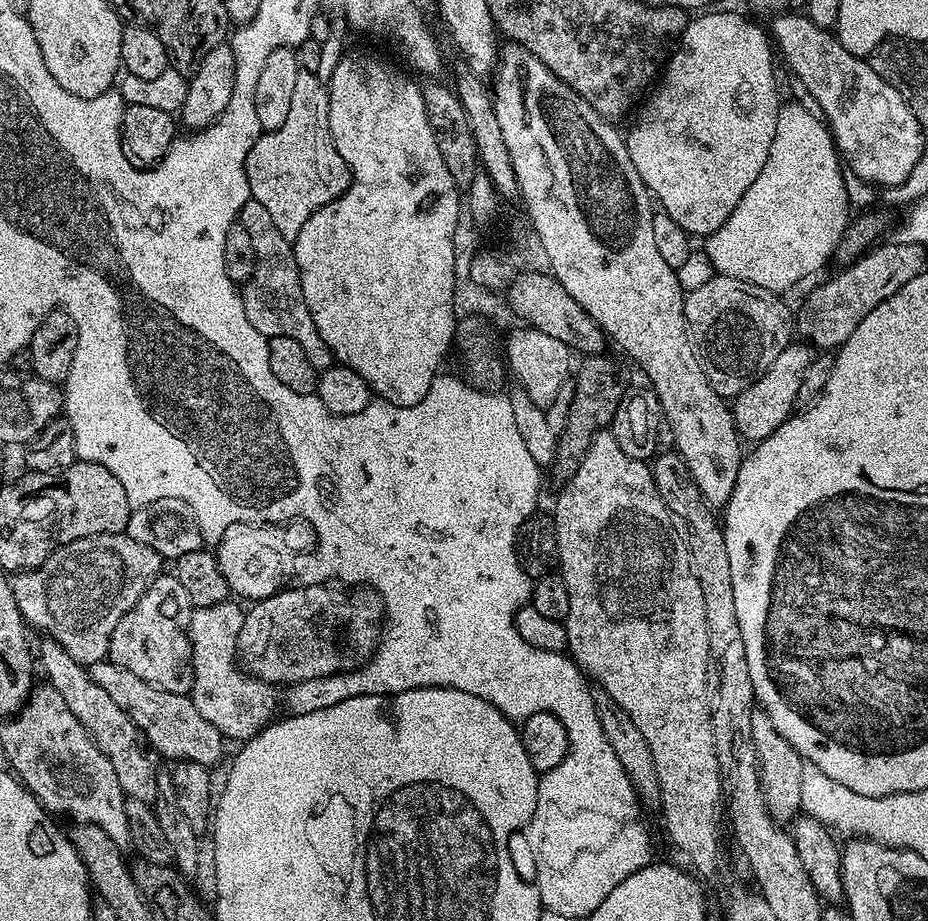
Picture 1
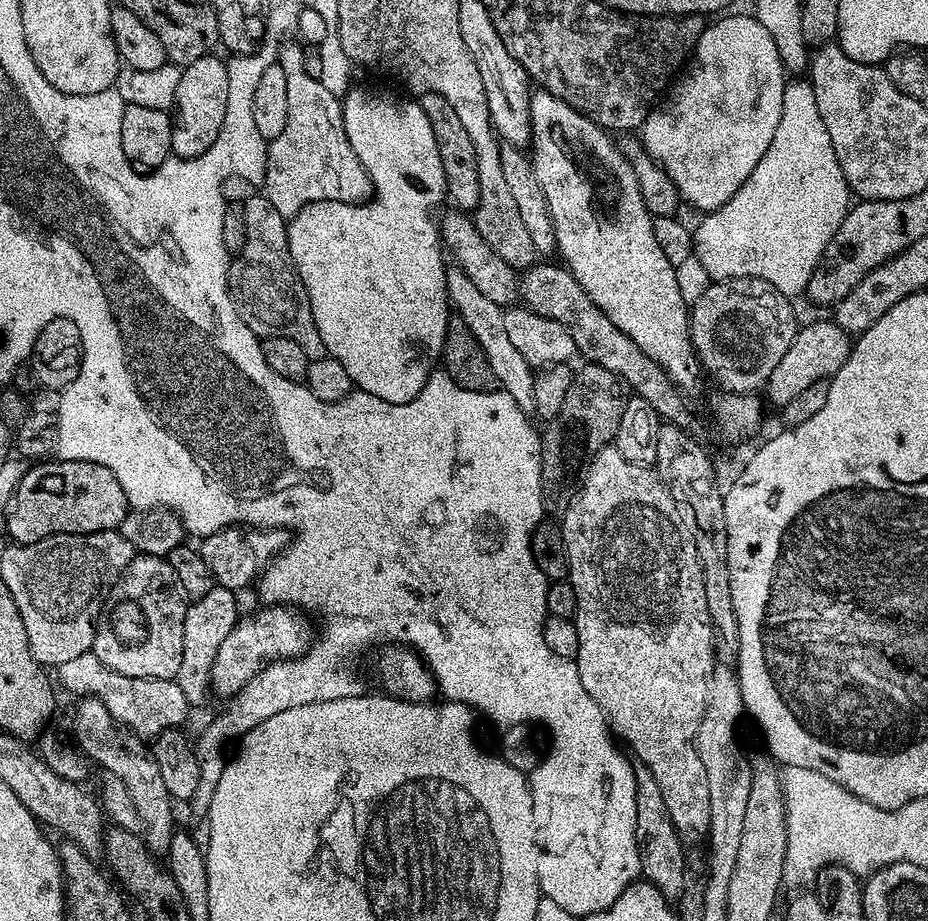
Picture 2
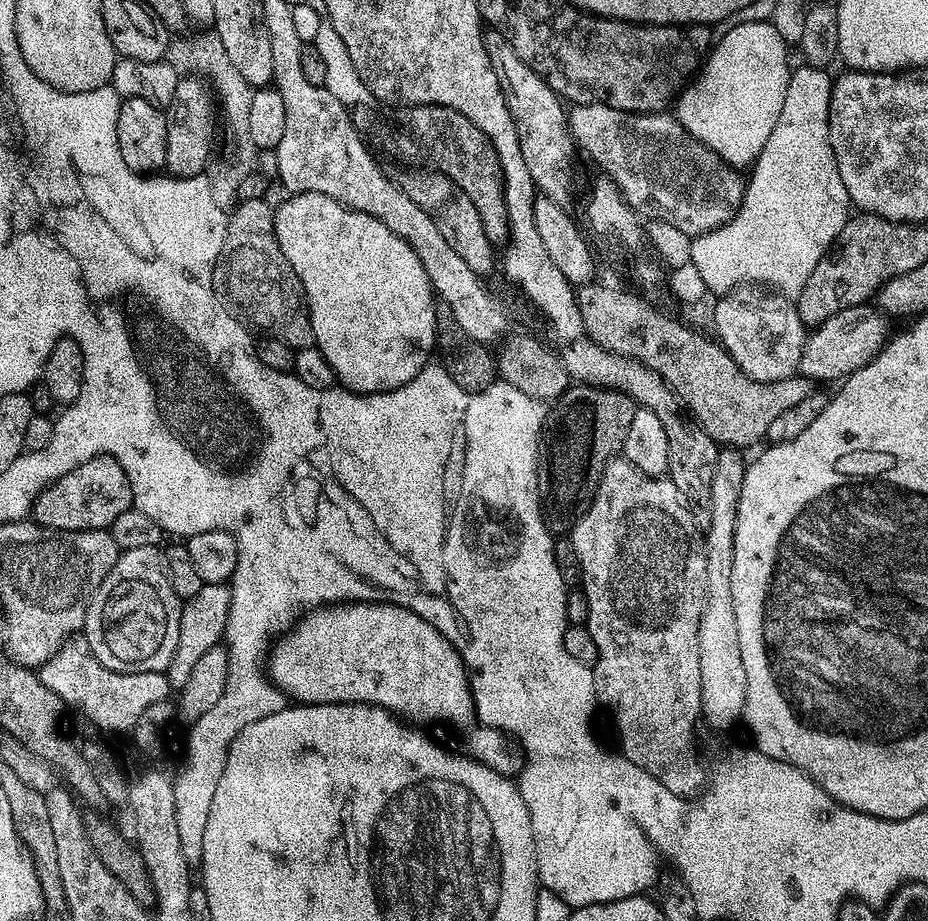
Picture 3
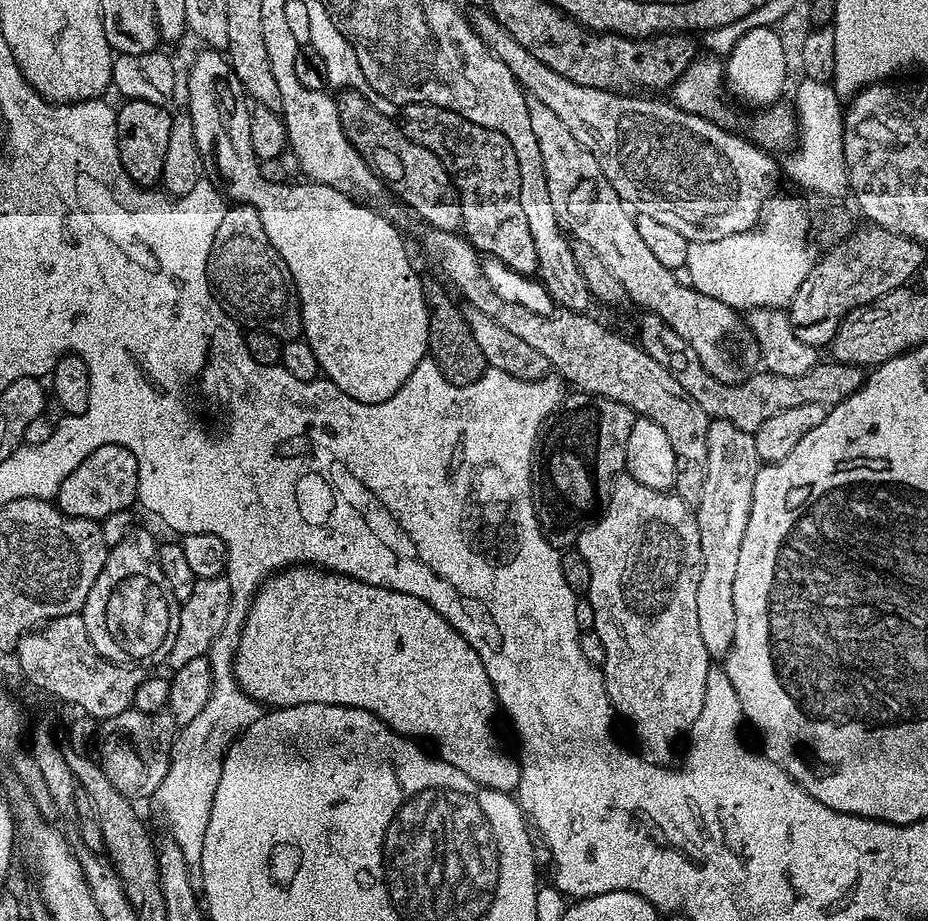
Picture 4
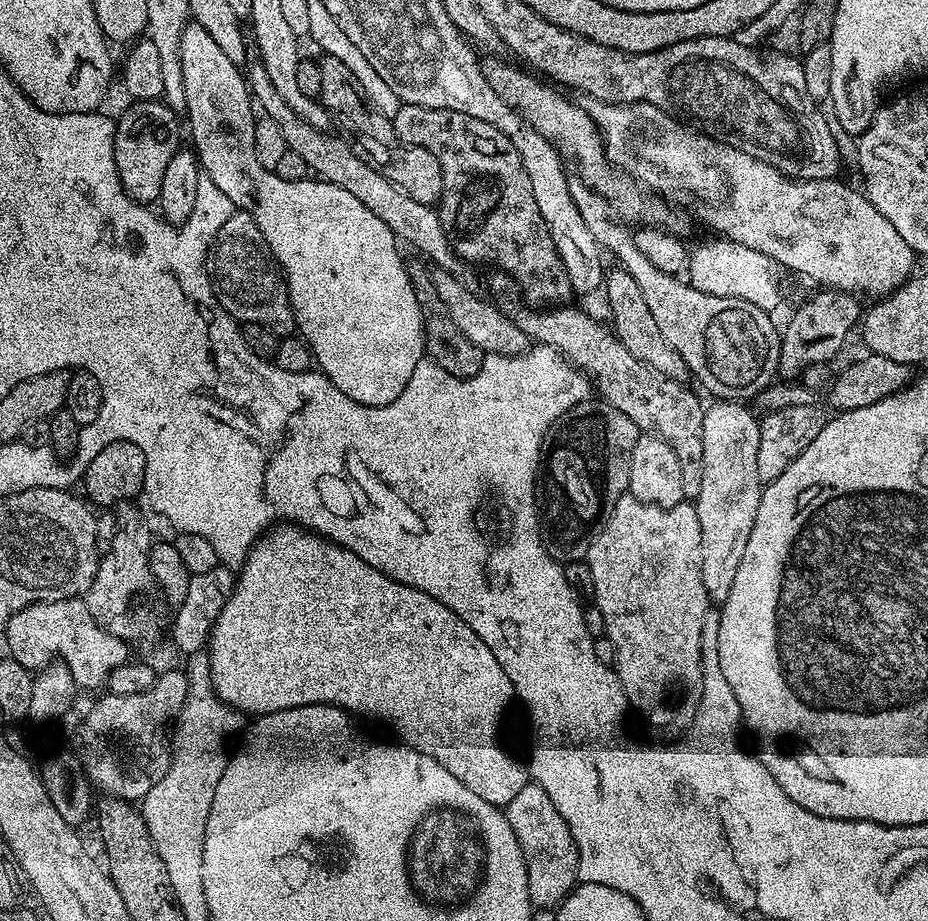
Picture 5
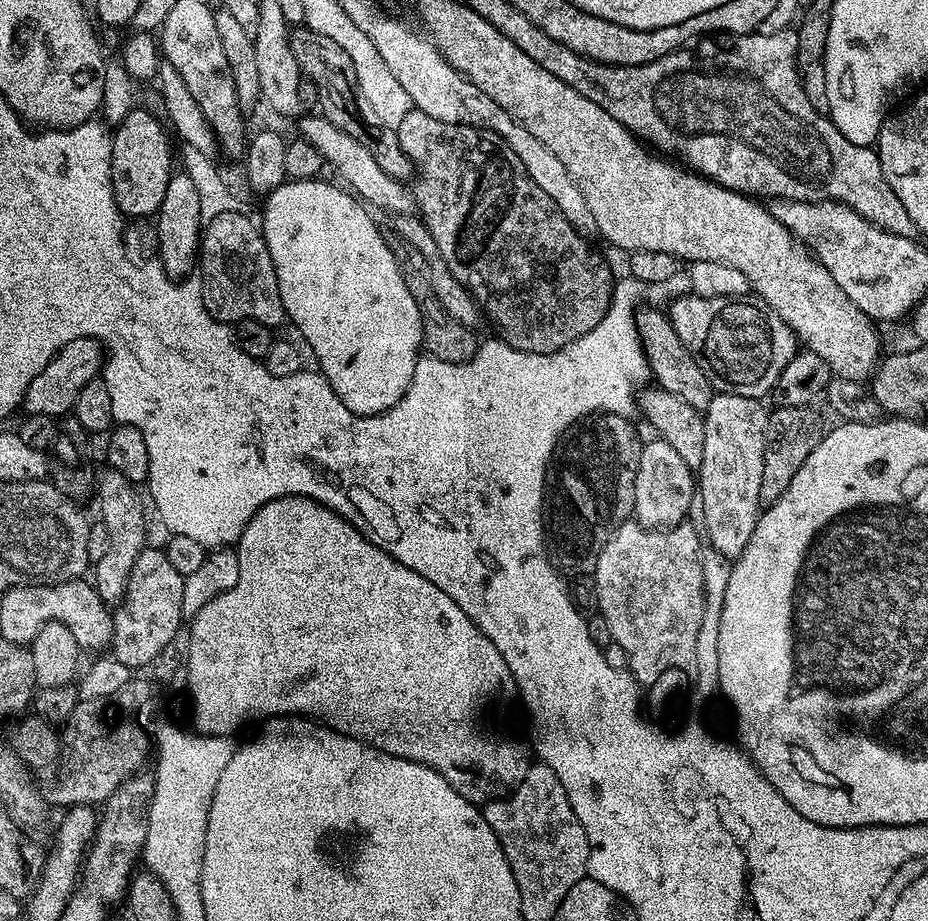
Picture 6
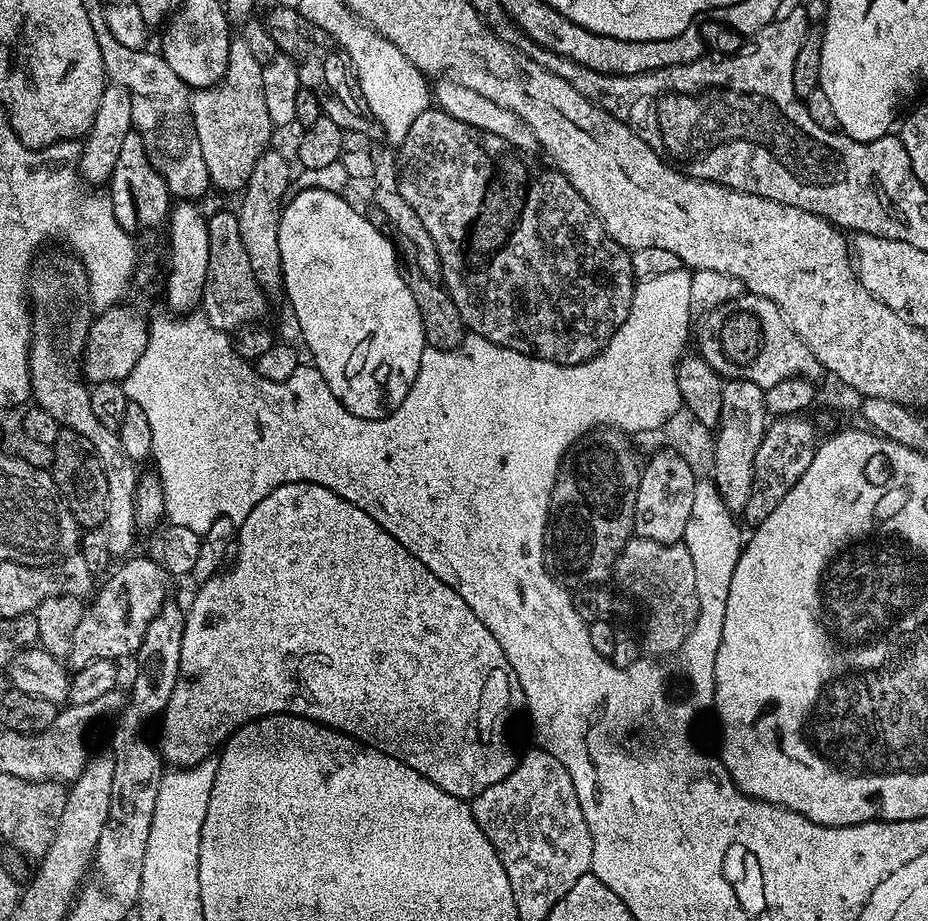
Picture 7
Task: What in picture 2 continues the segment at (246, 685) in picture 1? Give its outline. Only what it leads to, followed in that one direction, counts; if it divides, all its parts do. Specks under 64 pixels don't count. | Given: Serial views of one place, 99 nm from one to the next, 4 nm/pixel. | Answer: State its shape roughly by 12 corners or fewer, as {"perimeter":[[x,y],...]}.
{"perimeter":[[213,586],[188,604],[176,684],[189,706],[210,696],[237,593]]}

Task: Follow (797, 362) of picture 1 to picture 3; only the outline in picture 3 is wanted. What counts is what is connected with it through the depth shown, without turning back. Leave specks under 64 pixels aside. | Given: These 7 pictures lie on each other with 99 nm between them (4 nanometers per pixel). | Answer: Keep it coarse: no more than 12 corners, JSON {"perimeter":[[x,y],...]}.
{"perimeter":[[847,308],[807,333],[799,375],[843,382],[890,339],[889,317]]}

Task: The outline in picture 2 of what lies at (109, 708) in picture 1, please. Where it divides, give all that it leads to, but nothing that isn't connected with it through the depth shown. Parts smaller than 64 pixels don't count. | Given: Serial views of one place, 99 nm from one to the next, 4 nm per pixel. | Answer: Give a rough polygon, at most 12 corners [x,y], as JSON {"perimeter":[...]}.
{"perimeter":[[97,696],[75,701],[75,747],[120,778],[146,846],[167,853],[168,780]]}

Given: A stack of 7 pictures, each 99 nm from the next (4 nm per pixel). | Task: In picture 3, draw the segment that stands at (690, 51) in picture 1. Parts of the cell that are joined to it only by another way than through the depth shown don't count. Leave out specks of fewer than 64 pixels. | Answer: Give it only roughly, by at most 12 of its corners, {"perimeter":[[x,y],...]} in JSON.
{"perimeter":[[767,19],[713,43],[674,115],[725,165],[756,163],[790,48]]}

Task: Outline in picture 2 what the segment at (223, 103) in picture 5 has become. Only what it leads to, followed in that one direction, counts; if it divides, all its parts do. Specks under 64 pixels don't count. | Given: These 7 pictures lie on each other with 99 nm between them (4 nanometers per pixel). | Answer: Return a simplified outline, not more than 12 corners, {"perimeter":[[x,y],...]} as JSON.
{"perimeter":[[349,87],[367,202],[287,221],[314,326],[353,385],[405,404],[444,354],[436,207],[415,99]]}

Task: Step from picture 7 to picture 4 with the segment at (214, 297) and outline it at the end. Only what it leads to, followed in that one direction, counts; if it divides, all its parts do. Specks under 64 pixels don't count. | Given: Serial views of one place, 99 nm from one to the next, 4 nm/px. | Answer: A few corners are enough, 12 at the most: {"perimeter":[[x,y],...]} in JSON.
{"perimeter":[[254,206],[223,209],[208,279],[241,325],[285,342],[300,299]]}

